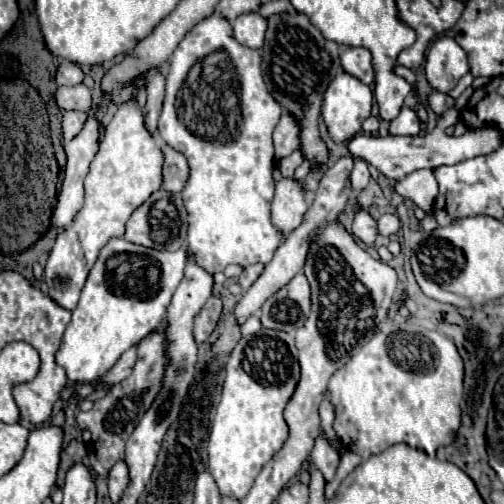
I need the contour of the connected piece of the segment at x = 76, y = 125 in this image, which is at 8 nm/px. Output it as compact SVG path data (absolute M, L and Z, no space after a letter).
M64 112L62 114L62 134L64 134L64 140L72 140L74 136L78 136L86 120L88 120L86 112Z

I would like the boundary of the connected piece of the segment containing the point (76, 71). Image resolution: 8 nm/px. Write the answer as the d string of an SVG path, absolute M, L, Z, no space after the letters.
M64 60L56 70L56 84L58 86L76 86L84 80L84 72L78 64Z

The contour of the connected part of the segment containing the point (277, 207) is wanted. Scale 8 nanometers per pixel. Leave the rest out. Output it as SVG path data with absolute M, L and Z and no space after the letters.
M282 178L276 184L276 194L272 200L272 210L270 210L270 218L276 230L282 236L288 236L294 228L302 224L306 210L308 210L308 204L304 200L300 182L292 178Z

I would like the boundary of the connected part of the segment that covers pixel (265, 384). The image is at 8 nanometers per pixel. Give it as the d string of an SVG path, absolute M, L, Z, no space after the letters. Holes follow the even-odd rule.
M262 328L252 336L242 336L234 346L226 362L222 400L216 408L208 440L208 472L212 474L220 496L242 500L250 492L262 466L286 442L288 424L284 422L282 412L296 390L298 378L298 352L290 334ZM244 362L248 362L248 368Z

